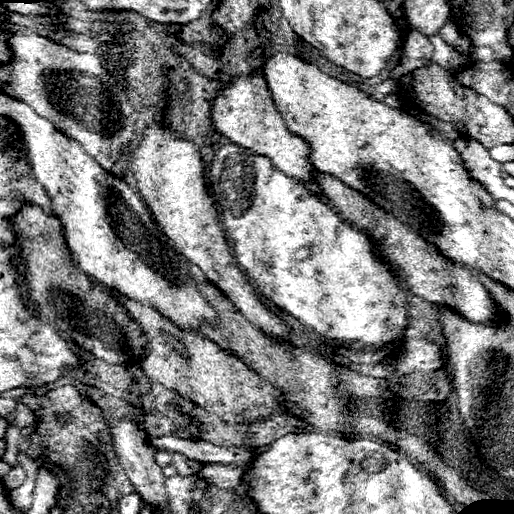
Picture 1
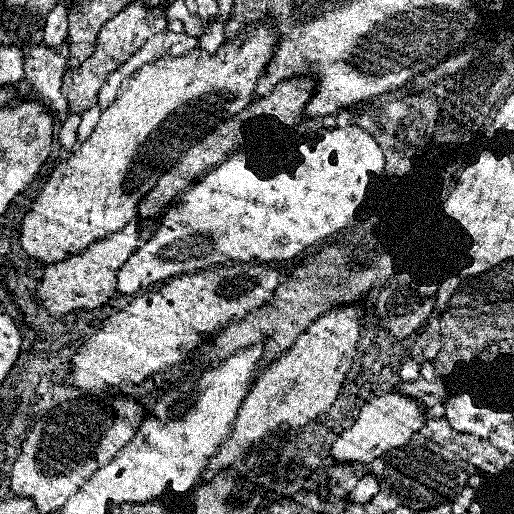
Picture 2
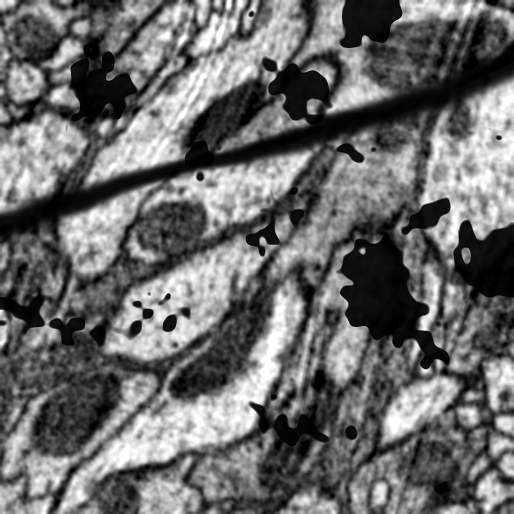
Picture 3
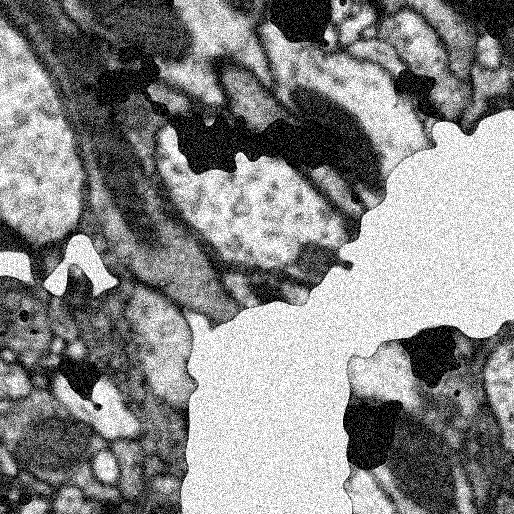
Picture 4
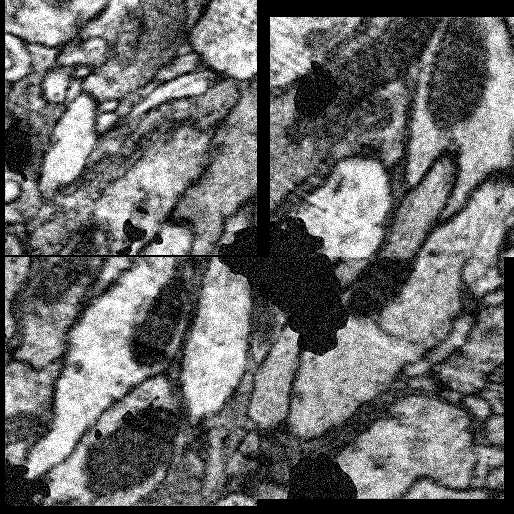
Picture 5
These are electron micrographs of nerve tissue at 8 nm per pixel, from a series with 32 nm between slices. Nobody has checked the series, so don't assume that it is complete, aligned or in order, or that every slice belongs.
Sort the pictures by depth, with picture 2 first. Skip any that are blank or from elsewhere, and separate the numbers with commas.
2, 4, 5, 3, 1

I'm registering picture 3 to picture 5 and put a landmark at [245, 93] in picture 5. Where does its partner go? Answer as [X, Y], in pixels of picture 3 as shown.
[405, 205]

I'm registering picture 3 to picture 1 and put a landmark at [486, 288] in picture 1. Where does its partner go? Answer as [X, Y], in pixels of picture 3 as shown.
[310, 57]

